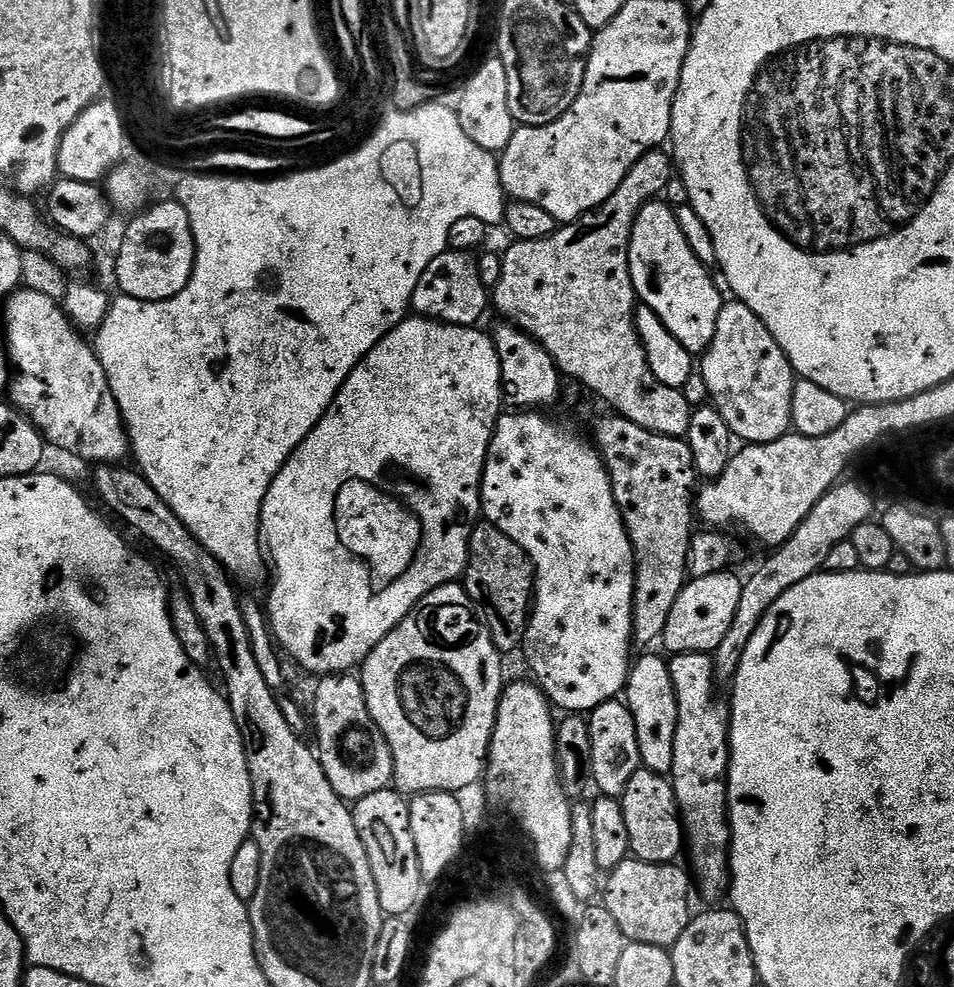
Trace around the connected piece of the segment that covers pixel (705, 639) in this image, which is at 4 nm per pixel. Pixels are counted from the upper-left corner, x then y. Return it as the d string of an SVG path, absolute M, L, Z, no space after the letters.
M728 570L711 572L709 576L698 576L685 583L670 610L668 621L664 627L662 644L669 648L669 653L706 652L712 654L715 653L718 646L722 646L722 638L726 638L726 634L734 622L734 614L738 612L738 602L744 589L741 577L731 576L730 573L731 571Z

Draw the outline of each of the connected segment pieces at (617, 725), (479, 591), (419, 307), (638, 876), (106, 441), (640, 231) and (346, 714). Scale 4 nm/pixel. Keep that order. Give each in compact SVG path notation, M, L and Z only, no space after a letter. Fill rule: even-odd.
M623 699L607 700L587 717L590 744L592 746L591 783L600 796L623 797L626 786L634 774L641 771L638 734L631 710Z
M480 522L473 527L472 536L468 539L468 564L462 573L462 587L501 653L510 651L523 641L524 629L530 619L528 608L530 612L530 601L534 596L534 572L528 557L519 546L506 538L506 534L502 534L493 524Z
M449 250L426 266L426 274L422 274L412 295L411 311L430 320L441 320L443 324L476 326L481 323L479 320L483 318L484 311L490 308L488 296L490 292L480 277L477 257L470 252Z
M635 858L623 860L607 877L602 888L603 907L614 914L614 922L629 941L671 949L686 930L694 909L688 905L689 873L675 863L651 864Z
M24 286L8 297L3 308L4 332L8 335L6 351L14 369L14 375L10 380L11 403L36 425L40 435L51 447L53 444L54 447L61 448L80 460L93 460L93 465L96 466L116 466L127 461L124 459L130 456L130 441L120 407L110 390L106 370L96 357L95 347L80 337L83 335L69 320L61 301Z
M660 203L645 205L632 227L628 247L632 285L639 303L658 314L666 330L670 330L670 334L678 338L687 352L703 354L714 339L718 314L726 300L725 297L720 297L719 286L712 281L711 274L696 257L696 252L692 249L687 234L680 229L680 220L672 213L671 206Z
M352 674L319 677L315 681L316 701L312 704L312 712L310 710L314 734L316 730L315 747L324 759L324 773L330 786L334 786L334 790L345 802L366 798L366 794L374 794L389 787L394 780L392 751L388 740L382 730L378 730L366 706L363 683L354 677ZM343 752L344 760L340 760Z

